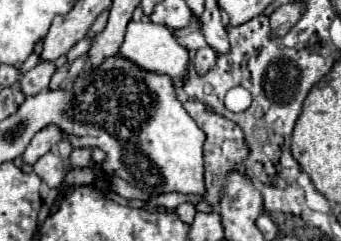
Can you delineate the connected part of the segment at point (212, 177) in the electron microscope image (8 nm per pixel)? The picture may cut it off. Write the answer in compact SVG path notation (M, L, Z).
M185 101L183 105L185 105L187 113L195 119L197 127L205 133L205 145L203 145L203 155L205 155L205 187L207 187L205 199L211 205L217 205L219 199L221 199L221 193L223 193L223 177L231 169L239 169L241 167L241 163L249 155L249 147L245 143L243 131L233 121L227 121L225 117L219 117L217 113L211 113L211 109L207 109L205 105L199 105L199 101Z

